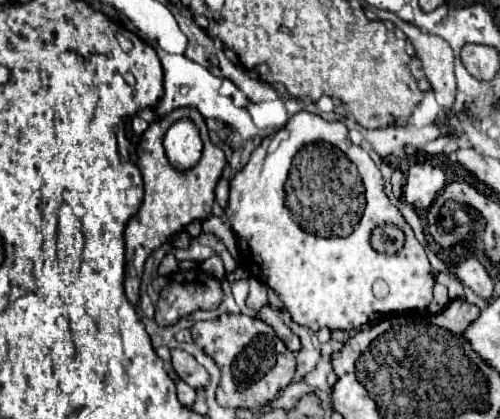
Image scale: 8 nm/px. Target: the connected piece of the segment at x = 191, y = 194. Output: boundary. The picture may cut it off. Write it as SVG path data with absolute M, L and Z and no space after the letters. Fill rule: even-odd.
M193 108L175 110L167 118L151 122L151 126L141 136L141 144L139 144L137 152L139 152L137 166L139 166L141 176L143 176L145 198L143 198L139 212L129 220L129 224L125 228L125 242L127 242L127 254L131 256L133 266L143 268L145 258L155 248L169 242L169 238L173 238L177 232L185 230L189 222L193 222L193 220L203 222L211 216L212 207L215 203L215 184L217 184L227 160L225 160L223 150L211 142L203 116L197 114L197 110L193 110ZM177 120L191 120L197 126L201 140L203 140L203 156L197 162L197 166L193 166L187 172L173 170L171 164L167 162L167 156L163 150L163 136L169 130L169 126Z

